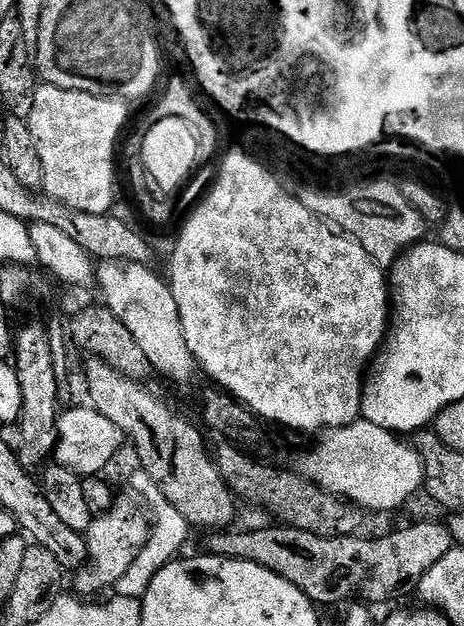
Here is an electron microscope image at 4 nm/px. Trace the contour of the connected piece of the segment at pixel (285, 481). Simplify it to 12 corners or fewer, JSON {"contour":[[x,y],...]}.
{"contour":[[233,443],[213,455],[236,500],[284,527],[349,537],[365,512]]}

